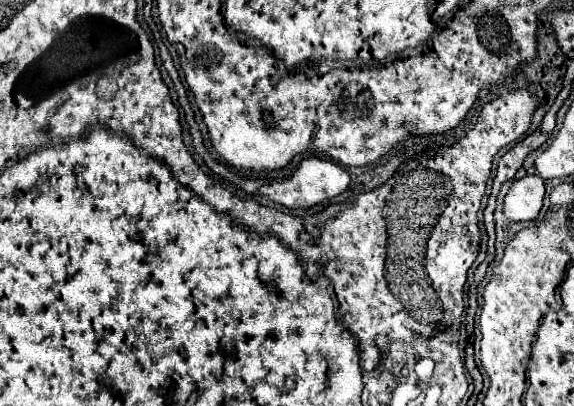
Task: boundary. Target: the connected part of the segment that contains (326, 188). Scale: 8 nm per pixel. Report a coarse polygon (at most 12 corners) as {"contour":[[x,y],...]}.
{"contour":[[308,157],[292,177],[262,185],[260,195],[290,209],[334,199],[350,175]]}

